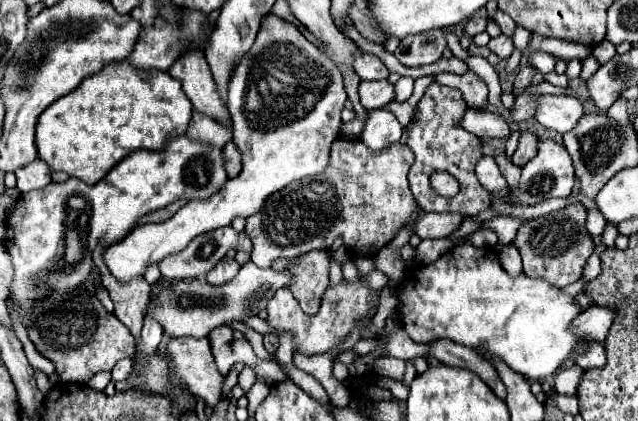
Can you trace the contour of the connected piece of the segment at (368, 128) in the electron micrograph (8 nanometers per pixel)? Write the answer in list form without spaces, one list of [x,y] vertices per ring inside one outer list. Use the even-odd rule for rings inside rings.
[[[383,107],[369,113],[369,119],[359,139],[371,151],[379,151],[379,149],[385,149],[387,145],[397,143],[401,139],[401,133],[403,133],[403,127],[399,125],[397,117]]]

